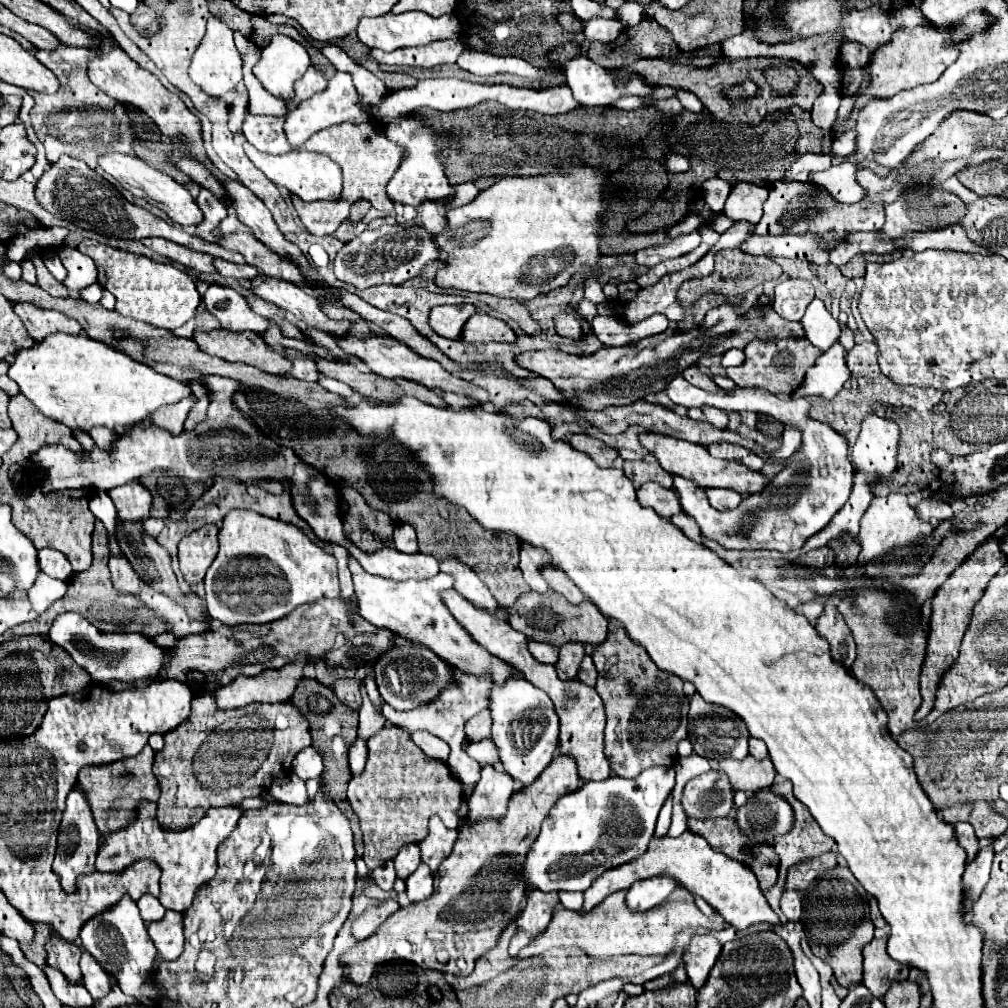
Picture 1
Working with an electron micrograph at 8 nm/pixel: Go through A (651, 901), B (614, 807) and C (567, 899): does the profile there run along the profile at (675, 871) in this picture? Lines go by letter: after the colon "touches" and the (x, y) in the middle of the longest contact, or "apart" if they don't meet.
A: touches (655, 876)
B: touches (619, 865)
C: touches (583, 901)

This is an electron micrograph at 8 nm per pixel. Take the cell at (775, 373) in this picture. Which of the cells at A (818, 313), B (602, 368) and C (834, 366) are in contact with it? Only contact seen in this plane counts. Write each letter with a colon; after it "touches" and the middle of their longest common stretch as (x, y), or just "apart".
A: touches (813, 345)
B: touches (774, 339)
C: touches (805, 373)

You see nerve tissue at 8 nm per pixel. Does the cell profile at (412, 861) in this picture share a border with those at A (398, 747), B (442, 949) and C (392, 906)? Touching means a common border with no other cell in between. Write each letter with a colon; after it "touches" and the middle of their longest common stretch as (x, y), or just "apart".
A: touches (402, 846)
B: apart
C: apart

